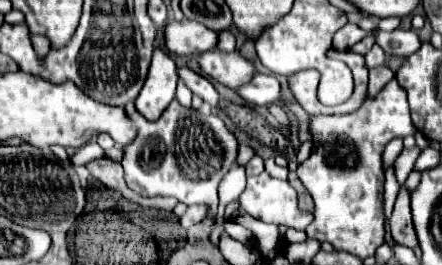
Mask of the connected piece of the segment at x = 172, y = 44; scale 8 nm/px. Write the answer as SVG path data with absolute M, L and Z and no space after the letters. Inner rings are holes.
M191 20L167 22L163 36L167 50L177 56L191 56L205 50L213 50L217 44L217 32L207 30L203 24Z

